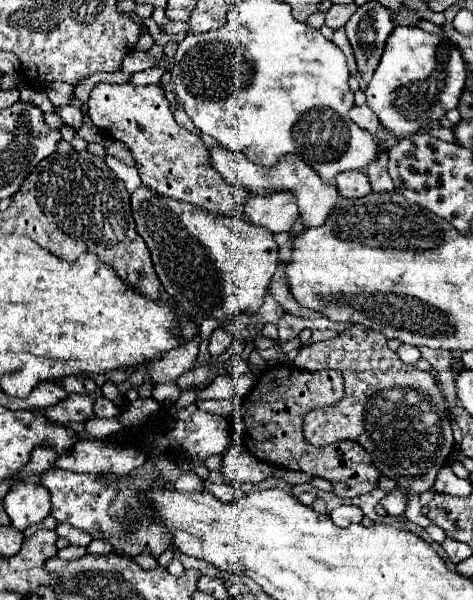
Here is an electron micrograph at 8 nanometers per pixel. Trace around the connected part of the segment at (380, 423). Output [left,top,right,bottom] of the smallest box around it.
[293,325,455,473]

